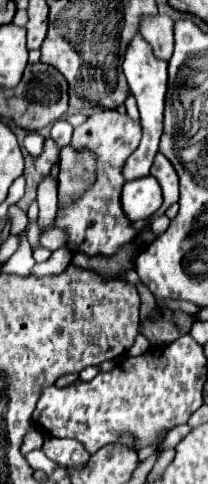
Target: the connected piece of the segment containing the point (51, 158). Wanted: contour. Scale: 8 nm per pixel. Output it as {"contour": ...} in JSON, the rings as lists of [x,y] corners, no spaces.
{"contour":[[[45,138],[45,142],[43,142],[43,152],[35,158],[35,170],[37,170],[39,174],[47,176],[49,170],[57,164],[57,160],[59,160],[59,148],[57,148],[57,144],[55,144],[51,138]]]}

